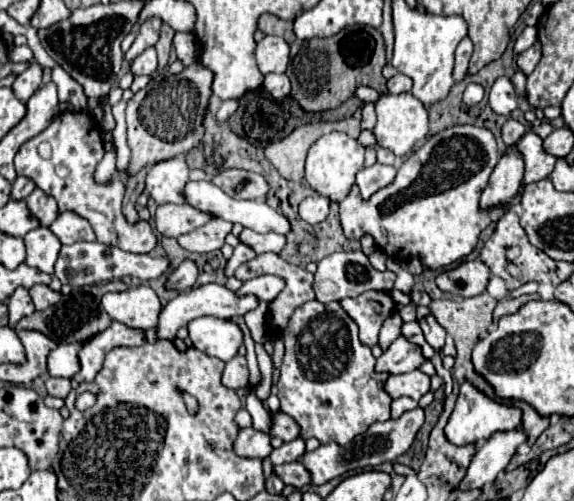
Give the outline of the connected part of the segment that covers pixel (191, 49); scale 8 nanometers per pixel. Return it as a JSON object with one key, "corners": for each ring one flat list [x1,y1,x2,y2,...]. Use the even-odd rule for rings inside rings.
{"corners":[[176,32,174,48,176,48,176,56,184,62,184,66,190,66,198,60,198,42,196,42,194,34]]}

